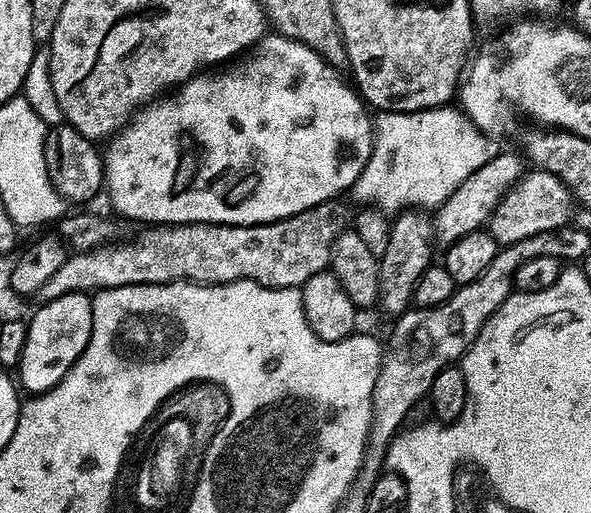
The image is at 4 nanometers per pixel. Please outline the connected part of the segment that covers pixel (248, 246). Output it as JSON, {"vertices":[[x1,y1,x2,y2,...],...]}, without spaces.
{"vertices":[[341,199,329,200,304,214,296,214,287,220,274,224,257,224,247,228,234,228,230,224,175,224,173,226,150,226,143,236,135,238,131,244,115,242,92,252,81,252,67,259,64,266,53,275,44,288,38,292,37,299,42,304,56,298,64,298,73,292,97,294,111,292,117,288,131,288,141,284,235,284,241,280,251,280,265,288,301,289,316,274,327,271,334,259,334,247,338,239,351,227,352,212,342,205]]}

